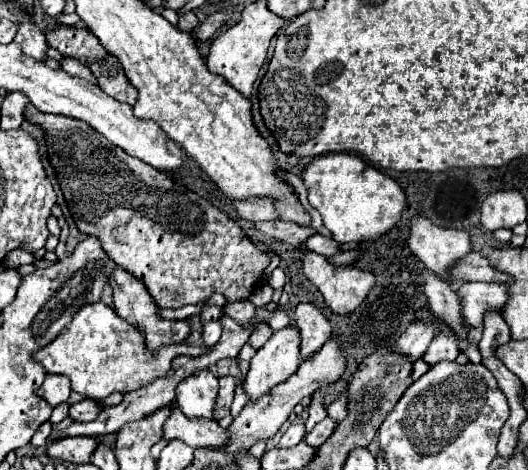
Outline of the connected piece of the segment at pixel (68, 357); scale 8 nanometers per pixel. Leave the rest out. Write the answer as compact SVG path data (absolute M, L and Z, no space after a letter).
M96 302L82 306L58 338L36 352L34 360L42 362L48 374L66 374L72 382L74 392L86 398L106 398L112 392L132 392L146 384L152 384L160 376L166 376L174 356L196 358L212 349L213 346L201 348L170 344L150 350L146 346L146 338L142 336L142 332L138 332L136 326L122 320L114 312L114 308Z

